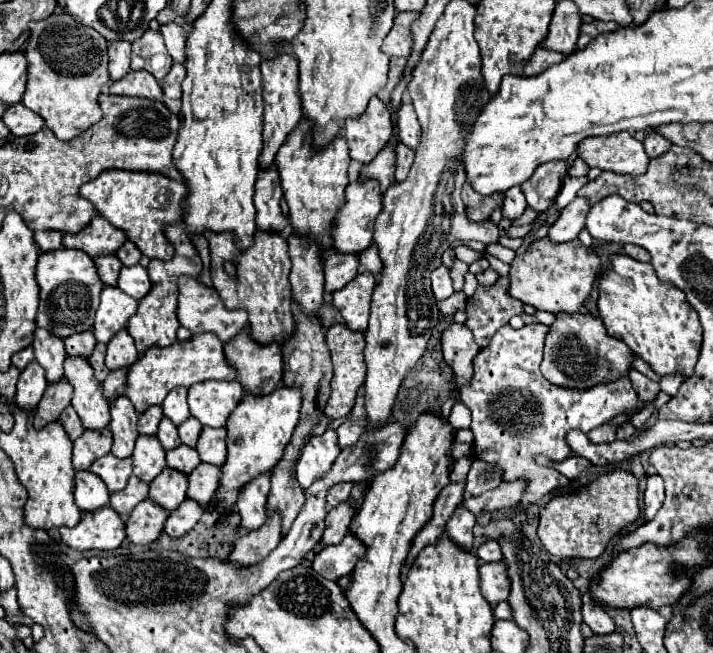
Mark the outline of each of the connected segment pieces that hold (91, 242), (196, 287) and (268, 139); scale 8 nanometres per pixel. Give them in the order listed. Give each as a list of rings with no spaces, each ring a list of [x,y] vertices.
[[[95,215],[81,233],[63,235],[63,247],[81,249],[89,257],[113,255],[125,241],[127,241],[125,233],[121,229],[109,225],[107,219],[103,219],[99,215]]]
[[[181,277],[179,279],[179,305],[177,305],[177,319],[179,323],[189,329],[193,335],[199,333],[215,333],[223,343],[233,339],[239,331],[247,327],[247,311],[229,311],[225,309],[223,301],[219,299],[215,289],[205,287],[199,279]]]
[[[279,55],[277,59],[261,63],[261,77],[263,77],[263,151],[259,157],[259,167],[269,169],[273,165],[275,153],[287,139],[287,135],[295,129],[303,111],[299,107],[299,73],[293,55]]]

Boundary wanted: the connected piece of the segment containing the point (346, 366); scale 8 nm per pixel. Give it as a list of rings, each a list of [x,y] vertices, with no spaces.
[[[333,325],[327,331],[327,345],[331,351],[331,361],[333,361],[333,379],[331,379],[331,397],[325,405],[325,415],[329,419],[345,419],[357,397],[357,389],[363,385],[363,375],[365,375],[365,363],[363,363],[363,333],[349,331],[345,325]]]

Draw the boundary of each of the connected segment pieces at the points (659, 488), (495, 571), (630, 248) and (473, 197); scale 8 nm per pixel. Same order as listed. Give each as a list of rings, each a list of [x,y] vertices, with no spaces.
[[[651,475],[647,477],[647,489],[643,493],[643,519],[651,521],[655,517],[655,513],[659,511],[659,507],[663,505],[665,499],[665,491],[663,491],[663,479],[659,475]]]
[[[505,561],[481,565],[479,567],[479,575],[481,575],[483,597],[491,605],[497,605],[499,601],[507,599],[511,583],[509,583],[509,577],[507,577],[507,565],[505,565]]]
[[[625,245],[625,253],[629,255],[629,257],[633,257],[633,259],[637,259],[637,261],[651,261],[651,257],[647,255],[647,251],[643,249],[643,247],[639,247],[639,245]]]
[[[469,183],[463,185],[463,203],[467,205],[467,217],[471,221],[487,221],[493,213],[493,209],[503,201],[503,193],[495,193],[491,197],[479,195],[475,189],[469,187]]]

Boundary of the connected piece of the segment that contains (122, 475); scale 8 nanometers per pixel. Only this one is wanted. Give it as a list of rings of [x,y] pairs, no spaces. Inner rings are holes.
[[[105,455],[99,457],[93,465],[91,465],[91,473],[95,473],[97,477],[101,477],[101,481],[107,485],[109,493],[121,491],[131,475],[131,459],[119,459],[115,455]]]

